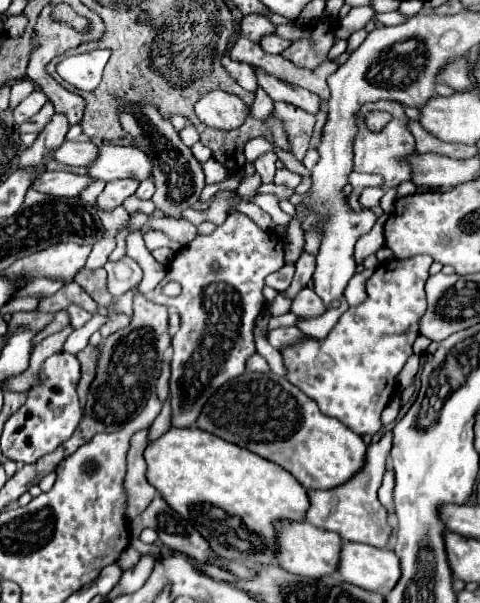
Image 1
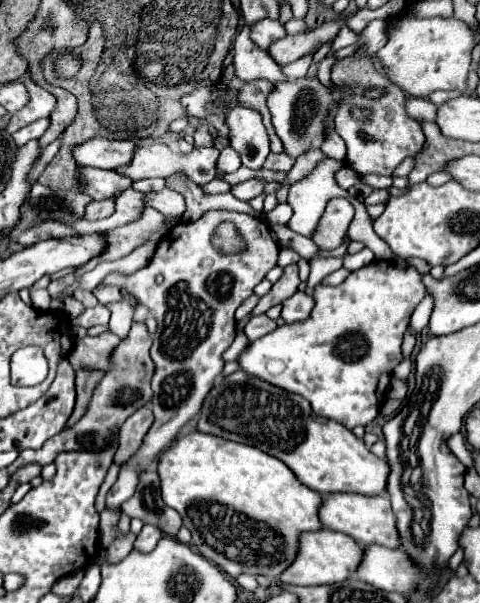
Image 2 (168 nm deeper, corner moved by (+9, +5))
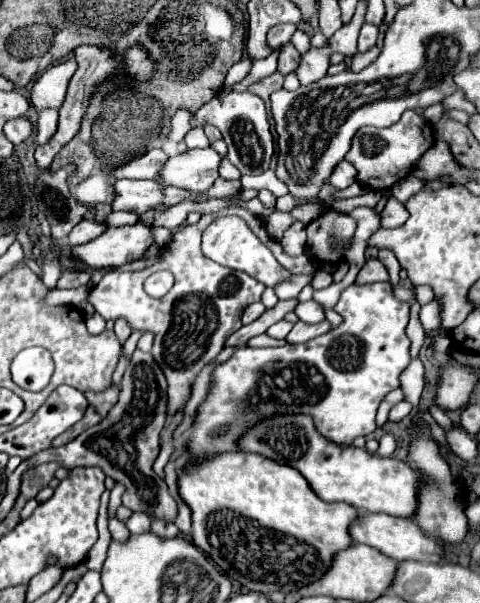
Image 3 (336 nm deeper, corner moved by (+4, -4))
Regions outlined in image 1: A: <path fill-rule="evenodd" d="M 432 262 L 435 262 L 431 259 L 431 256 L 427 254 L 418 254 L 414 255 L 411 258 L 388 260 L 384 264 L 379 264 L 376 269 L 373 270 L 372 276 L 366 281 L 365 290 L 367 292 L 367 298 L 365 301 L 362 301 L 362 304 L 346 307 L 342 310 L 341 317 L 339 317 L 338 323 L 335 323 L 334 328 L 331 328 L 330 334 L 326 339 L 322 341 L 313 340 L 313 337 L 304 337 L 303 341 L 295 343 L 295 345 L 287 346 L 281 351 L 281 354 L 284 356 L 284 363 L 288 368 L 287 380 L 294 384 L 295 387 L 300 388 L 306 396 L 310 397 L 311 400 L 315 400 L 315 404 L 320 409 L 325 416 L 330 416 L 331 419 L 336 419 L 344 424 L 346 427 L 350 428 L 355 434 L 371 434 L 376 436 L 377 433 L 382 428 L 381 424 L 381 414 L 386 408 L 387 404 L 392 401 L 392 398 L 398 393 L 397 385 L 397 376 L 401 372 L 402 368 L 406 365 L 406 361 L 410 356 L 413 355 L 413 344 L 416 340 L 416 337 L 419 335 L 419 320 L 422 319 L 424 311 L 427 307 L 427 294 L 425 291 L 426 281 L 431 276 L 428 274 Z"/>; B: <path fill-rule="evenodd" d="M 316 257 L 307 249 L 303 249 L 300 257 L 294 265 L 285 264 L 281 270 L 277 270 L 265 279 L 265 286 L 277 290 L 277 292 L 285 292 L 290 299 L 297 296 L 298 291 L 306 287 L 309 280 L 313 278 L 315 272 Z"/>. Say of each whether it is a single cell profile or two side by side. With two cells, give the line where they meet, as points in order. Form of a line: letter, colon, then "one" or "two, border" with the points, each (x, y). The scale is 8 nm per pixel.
A: one
B: two, border (293, 265), (292, 278), (285, 291)

